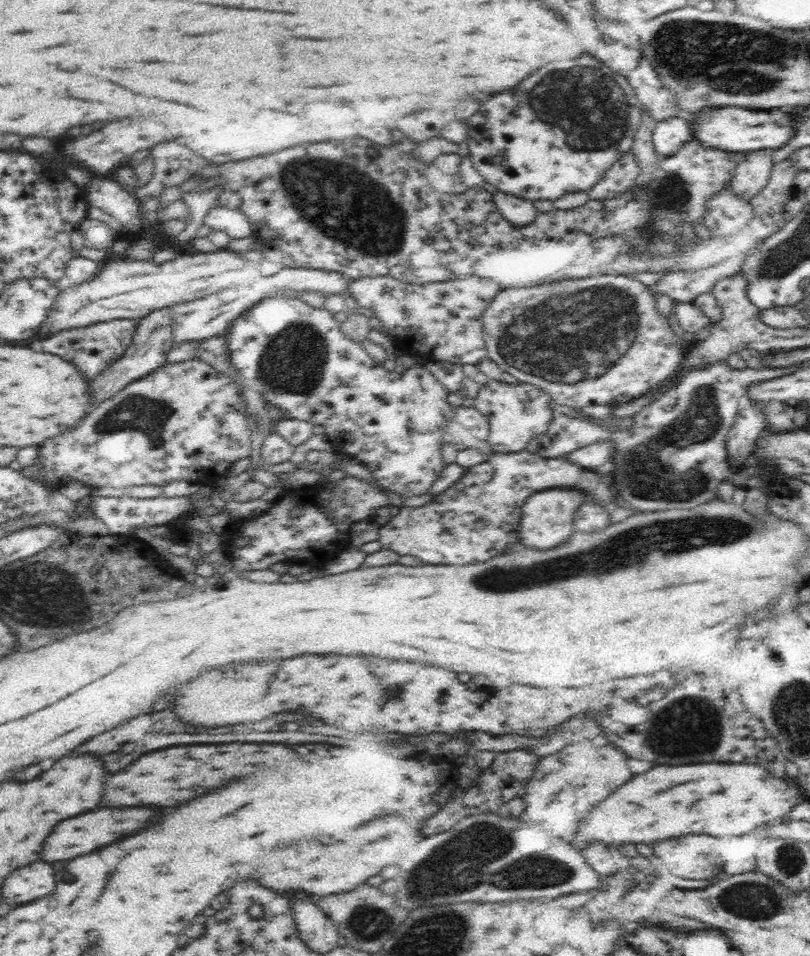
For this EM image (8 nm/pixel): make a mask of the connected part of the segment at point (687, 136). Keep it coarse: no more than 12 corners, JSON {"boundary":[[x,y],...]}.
{"boundary":[[665,118],[652,136],[657,159],[665,160],[692,139],[690,119]]}

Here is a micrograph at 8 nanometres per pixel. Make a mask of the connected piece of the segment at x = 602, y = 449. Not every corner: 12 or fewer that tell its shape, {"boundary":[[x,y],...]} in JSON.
{"boundary":[[598,442],[564,457],[600,476],[612,472],[613,443]]}

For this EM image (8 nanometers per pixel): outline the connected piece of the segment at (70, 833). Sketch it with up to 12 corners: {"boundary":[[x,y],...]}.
{"boundary":[[96,810],[60,822],[42,860],[60,862],[136,832],[156,812]]}

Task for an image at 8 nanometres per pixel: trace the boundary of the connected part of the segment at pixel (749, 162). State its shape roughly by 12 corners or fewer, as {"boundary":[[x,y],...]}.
{"boundary":[[779,149],[744,155],[729,188],[748,201],[769,183]]}

